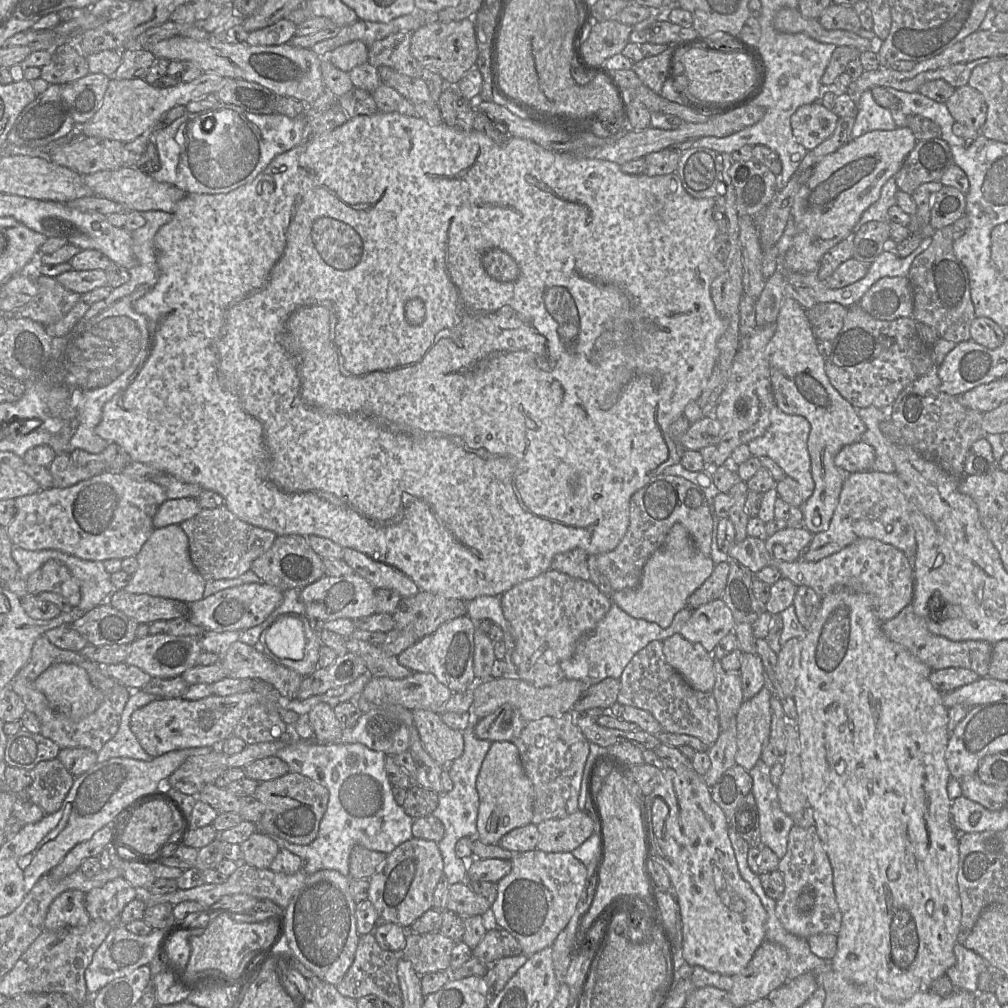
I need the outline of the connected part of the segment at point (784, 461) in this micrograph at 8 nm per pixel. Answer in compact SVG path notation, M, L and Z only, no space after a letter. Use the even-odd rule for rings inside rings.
M775 405L770 413L770 425L766 432L748 443L750 453L754 457L767 456L771 458L787 476L792 477L797 482L803 502L811 497L815 488L807 445L810 430L811 425L806 418L787 414Z

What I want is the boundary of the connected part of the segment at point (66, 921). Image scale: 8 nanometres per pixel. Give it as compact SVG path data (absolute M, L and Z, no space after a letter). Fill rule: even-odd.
M70 889L62 892L51 903L45 919L45 930L60 930L65 927L84 927L90 922L85 908L85 893Z

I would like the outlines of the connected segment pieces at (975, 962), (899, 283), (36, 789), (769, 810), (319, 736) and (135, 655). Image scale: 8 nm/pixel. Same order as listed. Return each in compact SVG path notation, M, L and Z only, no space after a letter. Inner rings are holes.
M956 943L953 950L956 962L946 972L952 986L955 989L979 993L977 990L978 976L982 971L993 966L960 943Z
M883 277L863 295L858 305L879 320L912 317L913 294L906 277Z
M58 758L41 761L33 769L32 783L17 796L38 805L46 815L52 814L61 808L74 780Z
M761 759L749 771L752 793L756 800L762 846L770 848L779 859L787 851L788 835L795 825L793 819L780 807L777 786L770 780L771 767Z
M321 702L314 706L307 720L314 730L314 741L321 744L339 742L343 728L329 704Z
M161 633L136 638L130 644L125 663L138 667L152 678L173 678L195 666L202 652L196 637Z

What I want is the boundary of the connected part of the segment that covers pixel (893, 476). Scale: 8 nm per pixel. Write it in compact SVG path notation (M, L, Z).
M868 470L846 474L829 528L813 535L810 545L800 559L819 561L864 538L890 544L908 557L915 554L915 530L910 518L910 505L905 495L905 484L895 472Z

